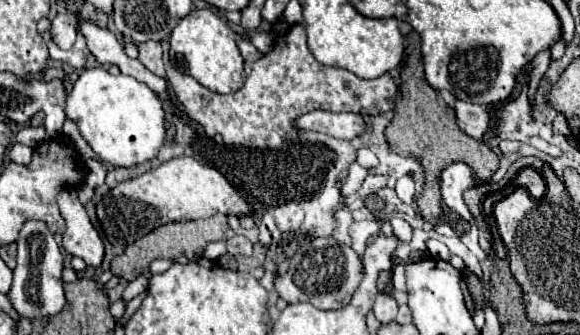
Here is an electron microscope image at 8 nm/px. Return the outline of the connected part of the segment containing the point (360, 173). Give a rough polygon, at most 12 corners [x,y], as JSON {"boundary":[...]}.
{"boundary":[[356,161],[338,181],[340,193],[350,195],[366,179],[368,171]]}

